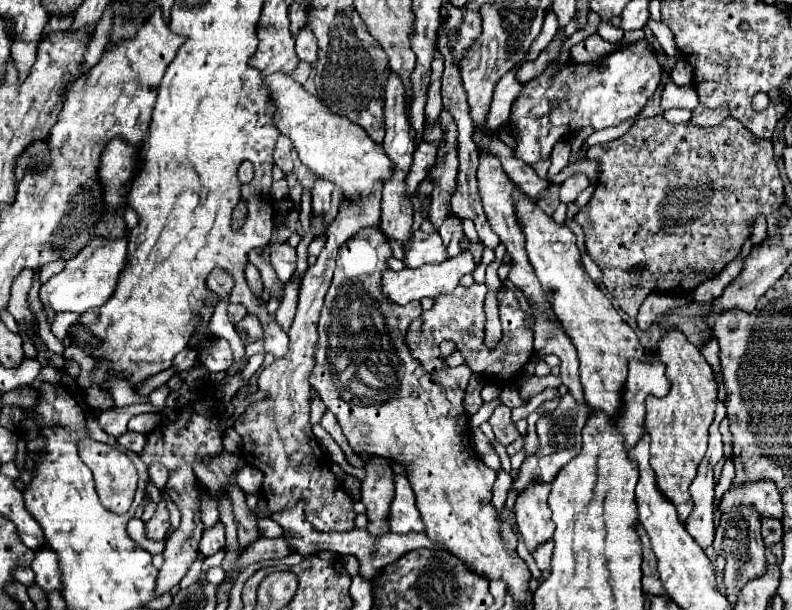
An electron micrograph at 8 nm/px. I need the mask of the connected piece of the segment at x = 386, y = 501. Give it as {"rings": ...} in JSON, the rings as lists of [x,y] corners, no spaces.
{"rings":[[[373,457],[365,465],[367,477],[361,483],[363,503],[367,507],[369,525],[367,531],[371,535],[389,533],[387,529],[387,507],[391,505],[393,495],[393,471],[389,467],[389,459]]]}

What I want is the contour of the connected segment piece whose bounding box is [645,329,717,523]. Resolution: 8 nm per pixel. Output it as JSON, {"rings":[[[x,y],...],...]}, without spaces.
{"rings":[[[677,329],[667,331],[659,341],[657,357],[667,367],[665,375],[671,381],[671,391],[663,399],[647,397],[645,429],[651,435],[651,467],[655,471],[657,489],[675,505],[681,523],[685,523],[687,515],[693,511],[689,485],[693,483],[697,467],[705,457],[709,443],[709,425],[715,419],[717,383],[701,351],[691,345]]]}

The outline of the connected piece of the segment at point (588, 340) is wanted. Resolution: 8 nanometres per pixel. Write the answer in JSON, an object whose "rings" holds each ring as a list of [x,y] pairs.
{"rings":[[[515,189],[513,199],[517,221],[527,239],[527,255],[535,269],[535,275],[543,287],[543,293],[551,301],[565,333],[577,347],[577,355],[581,361],[579,375],[585,399],[591,409],[615,415],[615,411],[619,411],[621,407],[621,393],[627,379],[627,361],[643,359],[645,347],[639,343],[635,331],[615,311],[609,297],[585,273],[585,267],[579,259],[579,249],[575,245],[575,233],[567,225],[557,225],[535,203],[523,197],[519,189]]]}

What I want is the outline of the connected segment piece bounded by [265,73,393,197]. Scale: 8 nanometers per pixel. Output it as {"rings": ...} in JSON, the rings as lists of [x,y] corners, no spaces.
{"rings":[[[273,73],[265,77],[265,83],[271,89],[271,99],[277,107],[273,117],[275,127],[293,141],[299,159],[317,175],[343,189],[343,195],[351,197],[355,193],[369,193],[391,177],[393,165],[379,147],[357,123],[351,123],[347,117],[335,115],[325,107],[317,97],[309,95],[291,75]]]}

